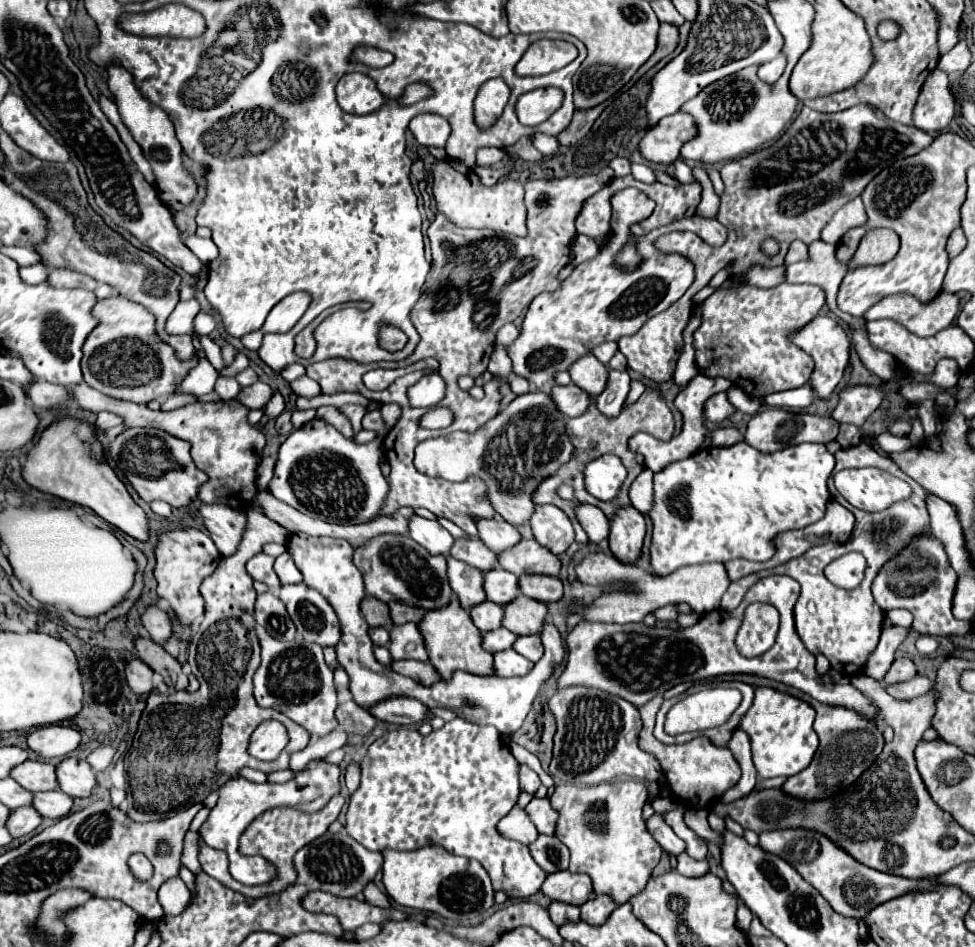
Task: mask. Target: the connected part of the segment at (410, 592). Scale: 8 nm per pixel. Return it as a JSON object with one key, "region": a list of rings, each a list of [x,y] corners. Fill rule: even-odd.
{"region":[[[377,535],[353,551],[353,563],[363,575],[365,591],[383,603],[397,599],[427,611],[439,609],[451,599],[451,587],[445,575],[445,557],[427,553],[425,547],[421,547],[409,535]]]}

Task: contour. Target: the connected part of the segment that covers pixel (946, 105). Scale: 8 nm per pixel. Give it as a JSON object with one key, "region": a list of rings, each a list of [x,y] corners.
{"region":[[[935,69],[921,89],[919,101],[913,111],[913,125],[921,131],[933,133],[949,125],[955,115],[955,101],[949,91],[949,77]]]}

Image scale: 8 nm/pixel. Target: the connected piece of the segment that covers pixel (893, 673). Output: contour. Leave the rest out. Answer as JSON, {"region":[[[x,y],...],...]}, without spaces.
{"region":[[[897,657],[895,663],[891,665],[891,669],[887,671],[883,683],[899,683],[899,681],[907,681],[909,677],[915,677],[917,667],[913,665],[913,661],[909,657]]]}

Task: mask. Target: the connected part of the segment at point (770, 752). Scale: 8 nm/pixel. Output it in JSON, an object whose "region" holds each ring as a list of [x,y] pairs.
{"region":[[[771,687],[755,689],[753,705],[739,721],[739,729],[745,731],[751,739],[751,753],[759,779],[793,777],[811,763],[817,749],[817,733],[813,731],[813,721],[815,711],[809,703]]]}

